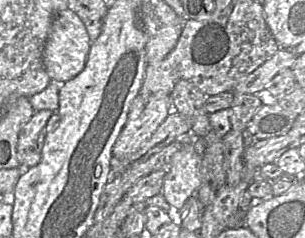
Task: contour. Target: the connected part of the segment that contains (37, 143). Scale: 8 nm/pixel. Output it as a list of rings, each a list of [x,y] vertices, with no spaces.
[[[35,111],[21,128],[17,142],[17,156],[21,168],[31,168],[39,163],[42,157],[46,127],[53,111]]]

